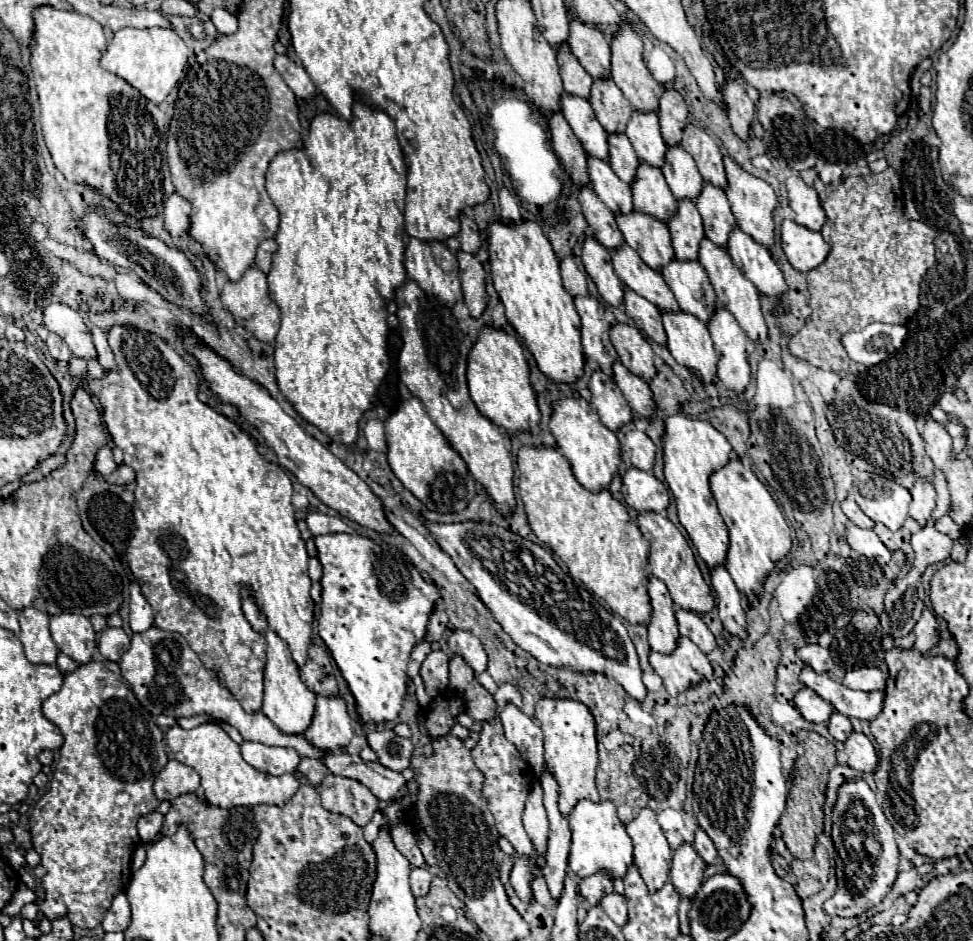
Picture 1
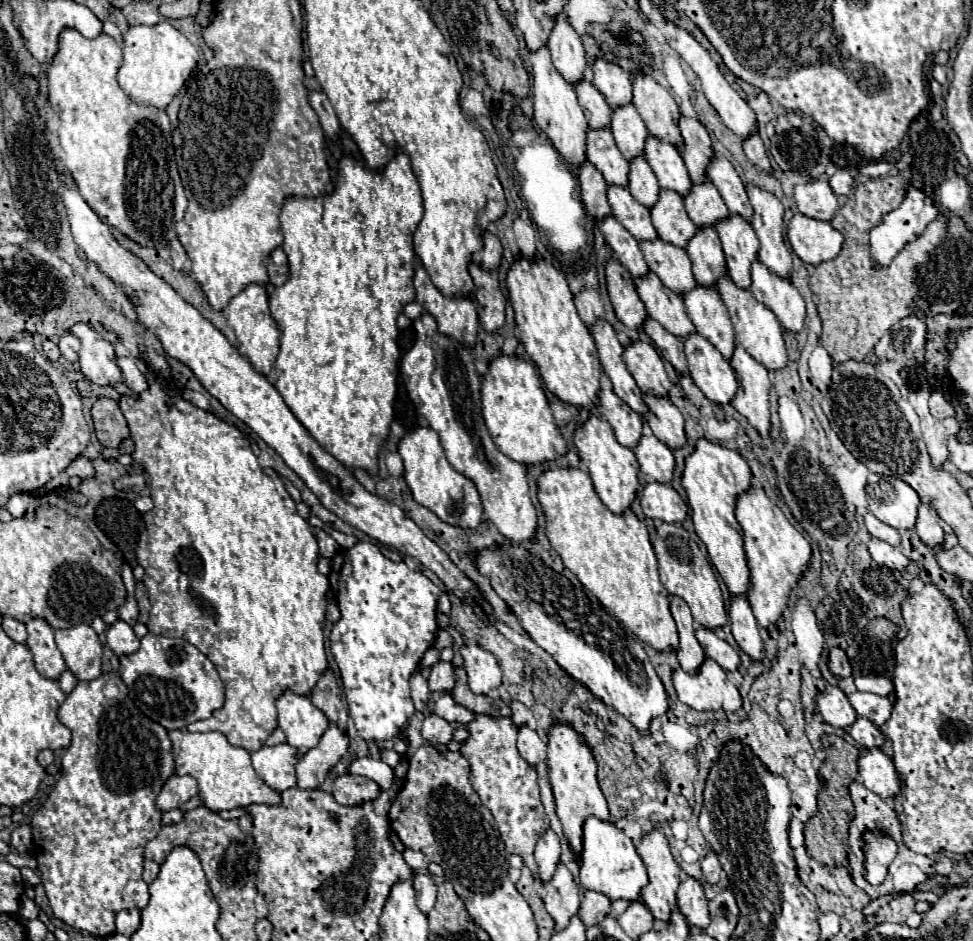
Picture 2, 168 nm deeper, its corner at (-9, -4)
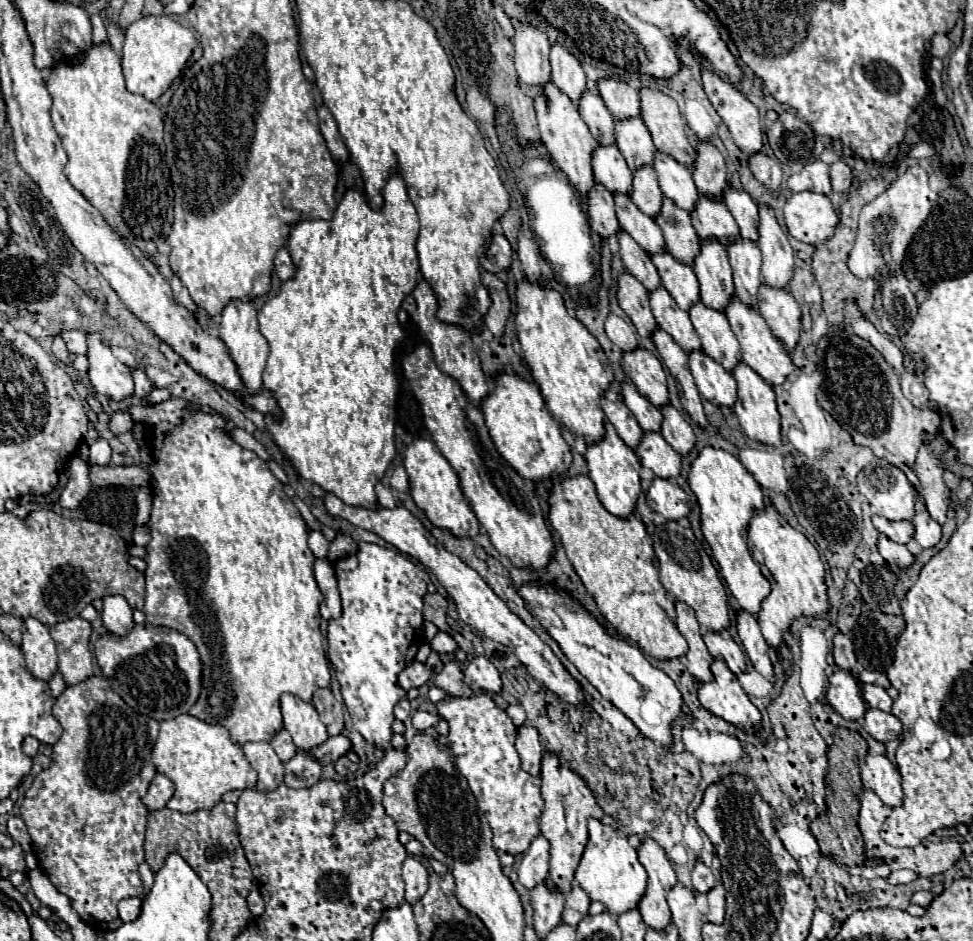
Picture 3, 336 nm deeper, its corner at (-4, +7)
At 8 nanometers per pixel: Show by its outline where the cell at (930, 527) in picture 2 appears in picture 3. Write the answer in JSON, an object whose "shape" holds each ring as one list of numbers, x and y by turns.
{"shape":[[919,511,913,517,913,525,915,525,915,541,923,547,923,549,931,549,939,543,941,539,941,525,935,523,931,519,931,515,927,515,927,511]]}

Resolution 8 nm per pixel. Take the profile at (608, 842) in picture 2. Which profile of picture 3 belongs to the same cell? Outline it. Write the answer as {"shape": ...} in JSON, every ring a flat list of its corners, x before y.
{"shape":[[589,819,589,841,575,871,575,881,589,895,591,901,603,903,607,913,621,915,635,909,645,895,647,871,643,871,643,865,637,859,637,851,629,845,627,837,621,837,611,825]]}

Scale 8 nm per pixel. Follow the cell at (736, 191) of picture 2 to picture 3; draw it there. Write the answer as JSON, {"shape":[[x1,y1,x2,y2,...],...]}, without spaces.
{"shape":[[727,187,723,201,739,225,741,237,749,239,749,241,757,241,759,239,759,231,757,231,759,207,757,207,757,203,747,193,735,191,731,187]]}

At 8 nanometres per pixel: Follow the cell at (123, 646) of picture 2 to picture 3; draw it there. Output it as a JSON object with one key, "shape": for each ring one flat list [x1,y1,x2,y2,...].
{"shape":[[109,595,103,597,103,625,107,627,109,633,115,635,127,635,131,631,133,623,133,609,129,607,127,599,123,595]]}

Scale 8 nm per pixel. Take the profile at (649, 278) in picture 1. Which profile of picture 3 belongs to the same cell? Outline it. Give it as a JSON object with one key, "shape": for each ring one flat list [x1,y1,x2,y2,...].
{"shape":[[663,287,655,289,653,293,649,293,649,299,651,299,651,309,657,325,663,331,667,331,685,353,701,351,701,343,699,343,699,337,695,335,689,313,679,309,679,305,671,299,667,289]]}

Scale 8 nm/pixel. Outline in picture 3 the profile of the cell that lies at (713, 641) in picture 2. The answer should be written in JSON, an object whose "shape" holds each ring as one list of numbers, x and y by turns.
{"shape":[[707,631,703,635,703,639,705,639,709,653,715,659,723,661,735,675,745,671,745,653,741,651,741,647,733,639,725,639,725,637,721,637,719,633,713,633,713,631]]}

